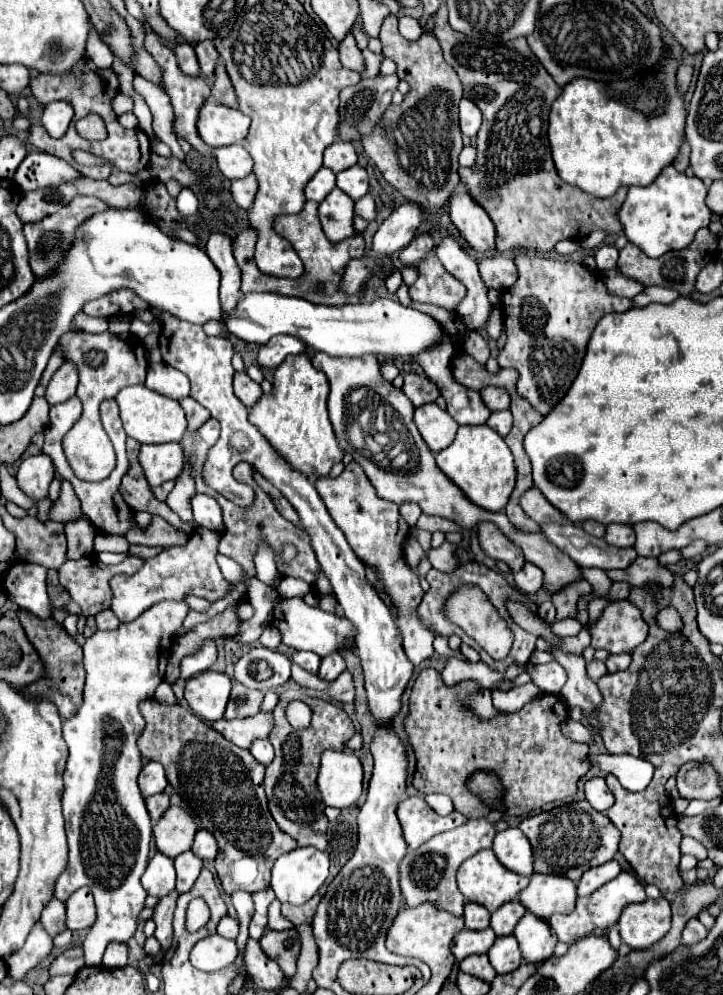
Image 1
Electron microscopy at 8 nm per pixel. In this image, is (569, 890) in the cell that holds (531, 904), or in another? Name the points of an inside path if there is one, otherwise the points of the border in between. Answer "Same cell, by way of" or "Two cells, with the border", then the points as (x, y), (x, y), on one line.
Same cell, by way of (550, 897)

